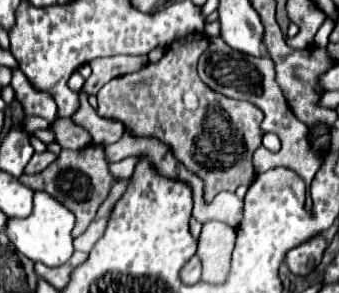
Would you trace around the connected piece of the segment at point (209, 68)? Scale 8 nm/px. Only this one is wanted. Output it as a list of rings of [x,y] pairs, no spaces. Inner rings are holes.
[[[210,37],[210,47],[208,51],[200,57],[198,63],[198,71],[200,71],[200,79],[204,83],[210,85],[210,89],[214,89],[216,93],[222,95],[244,95],[246,101],[258,105],[260,109],[264,109],[264,121],[260,125],[262,133],[275,133],[281,141],[281,149],[278,153],[268,151],[266,147],[256,149],[254,153],[254,167],[256,173],[264,173],[268,169],[274,167],[287,167],[296,172],[305,182],[307,187],[305,209],[311,210],[311,196],[309,187],[316,175],[316,171],[322,165],[322,157],[320,151],[314,149],[307,140],[308,127],[296,119],[296,115],[292,113],[288,103],[284,101],[282,89],[280,85],[276,85],[276,69],[274,69],[274,61],[266,59],[266,57],[250,57],[244,55],[240,51],[234,51],[232,47],[228,47],[222,39],[212,39]]]

